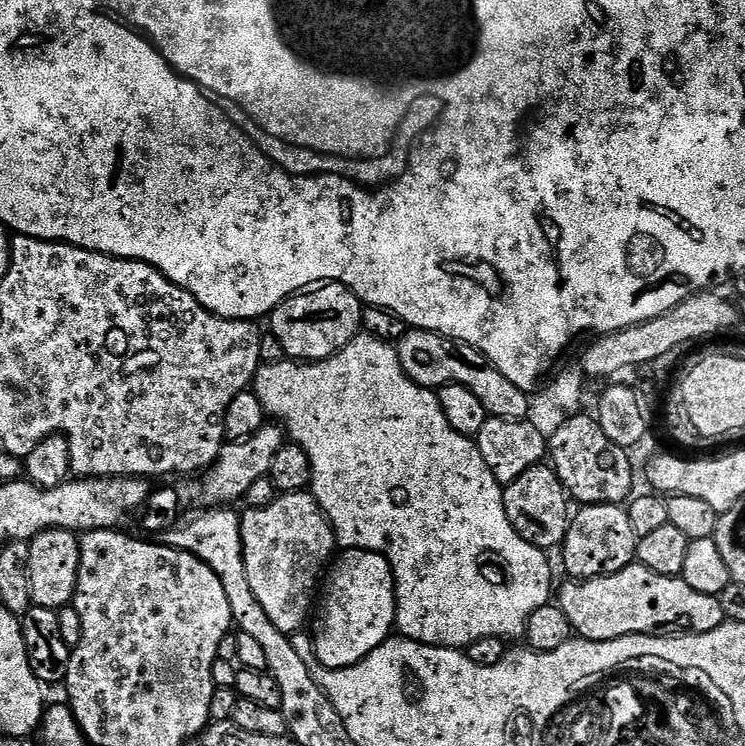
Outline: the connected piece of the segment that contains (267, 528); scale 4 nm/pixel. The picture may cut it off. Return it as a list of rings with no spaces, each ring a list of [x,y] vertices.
[[[308,490],[277,495],[276,501],[265,508],[248,508],[243,513],[240,529],[244,539],[246,578],[250,582],[250,590],[254,590],[254,598],[258,598],[262,610],[266,610],[266,614],[279,632],[293,634],[292,632],[298,631],[303,626],[308,611],[311,608],[313,611],[318,581],[325,575],[338,548],[336,531],[332,529],[324,517],[324,511],[320,509],[318,502]]]

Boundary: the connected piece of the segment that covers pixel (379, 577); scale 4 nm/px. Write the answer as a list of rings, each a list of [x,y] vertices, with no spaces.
[[[370,550],[341,551],[323,581],[318,612],[319,608],[320,625],[316,628],[319,667],[349,668],[364,660],[366,654],[393,635],[396,626],[396,579],[390,562],[382,554]]]

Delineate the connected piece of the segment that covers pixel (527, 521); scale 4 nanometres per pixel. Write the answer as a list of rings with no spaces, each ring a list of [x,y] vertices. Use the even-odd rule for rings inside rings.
[[[541,462],[526,470],[514,483],[504,488],[506,514],[514,530],[526,542],[545,550],[559,549],[564,543],[570,523],[570,497],[556,469]]]

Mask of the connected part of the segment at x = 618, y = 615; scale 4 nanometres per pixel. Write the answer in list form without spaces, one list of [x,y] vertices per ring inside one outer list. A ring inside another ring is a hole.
[[[639,562],[609,576],[567,583],[559,585],[558,607],[570,618],[573,633],[585,640],[613,640],[665,630],[709,632],[725,623],[719,596],[698,594],[683,578],[656,574]]]

